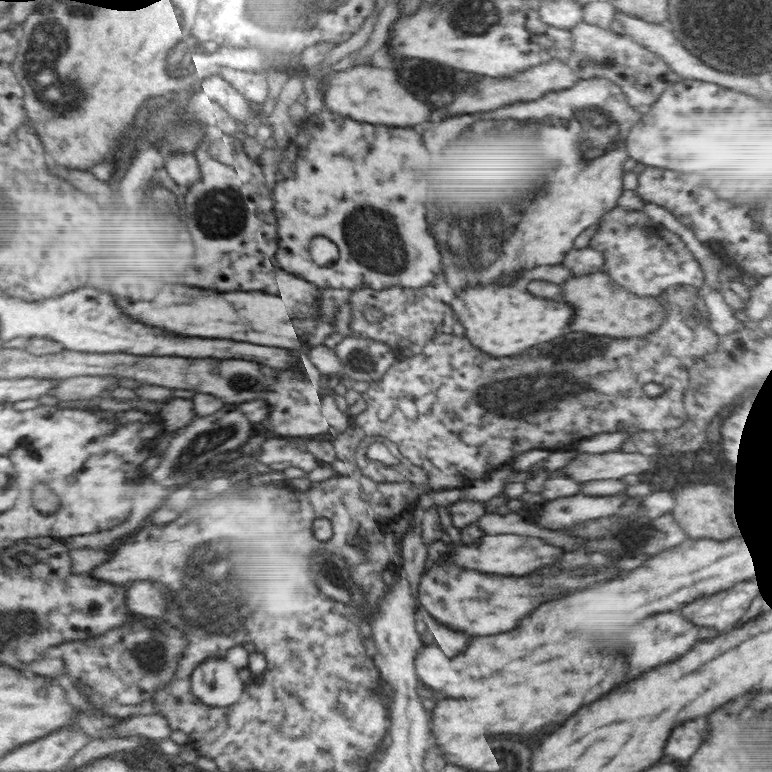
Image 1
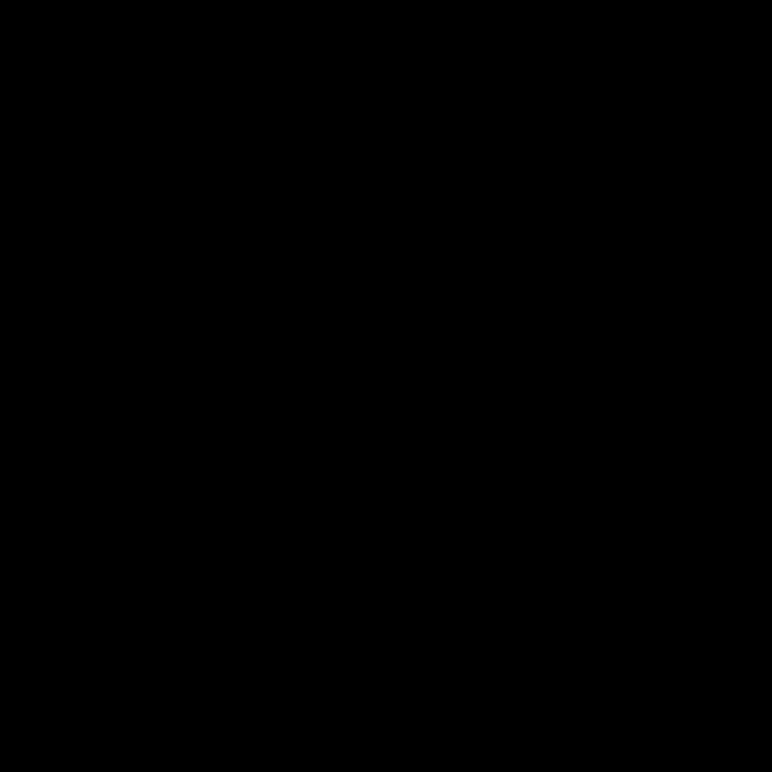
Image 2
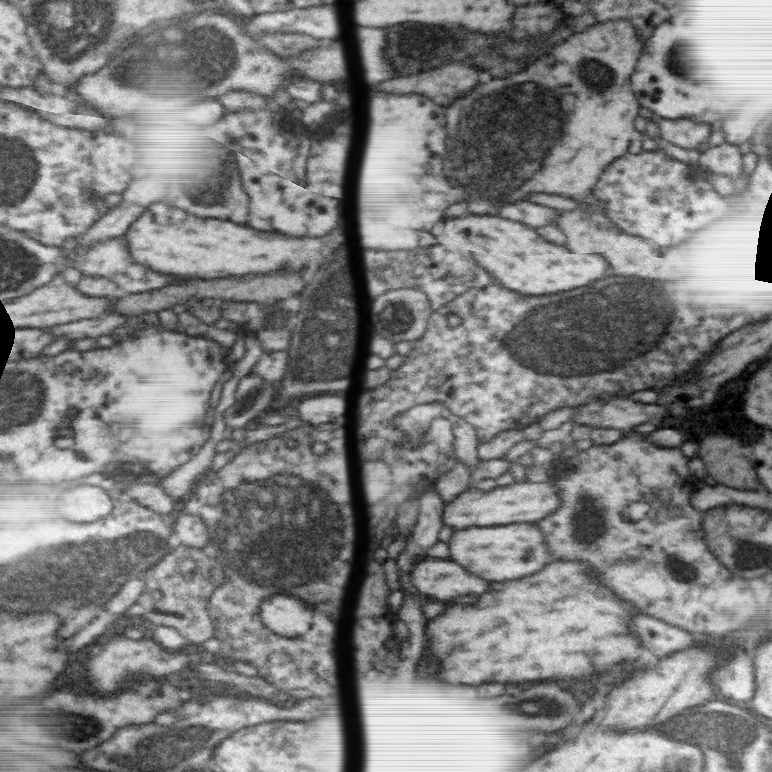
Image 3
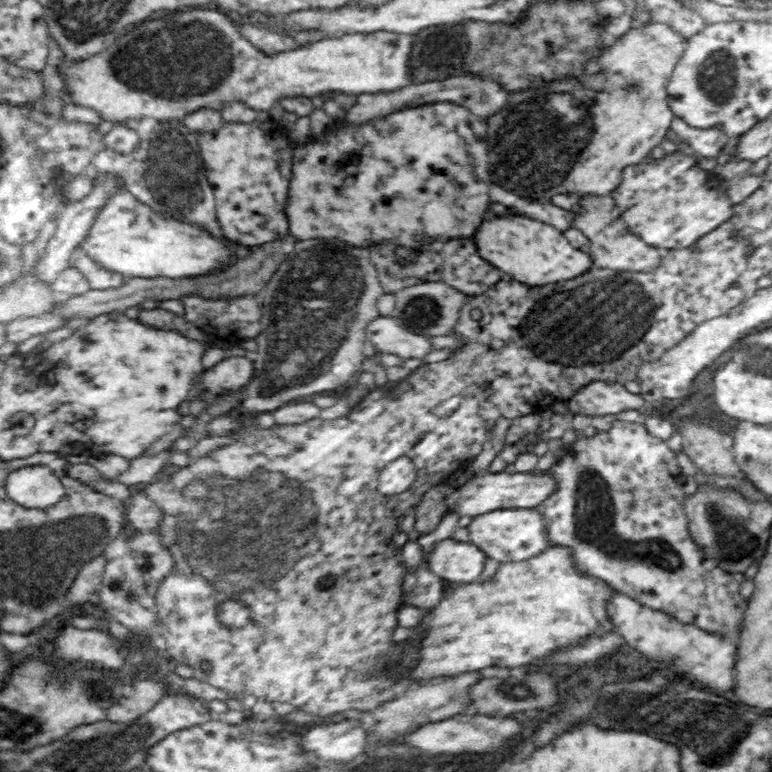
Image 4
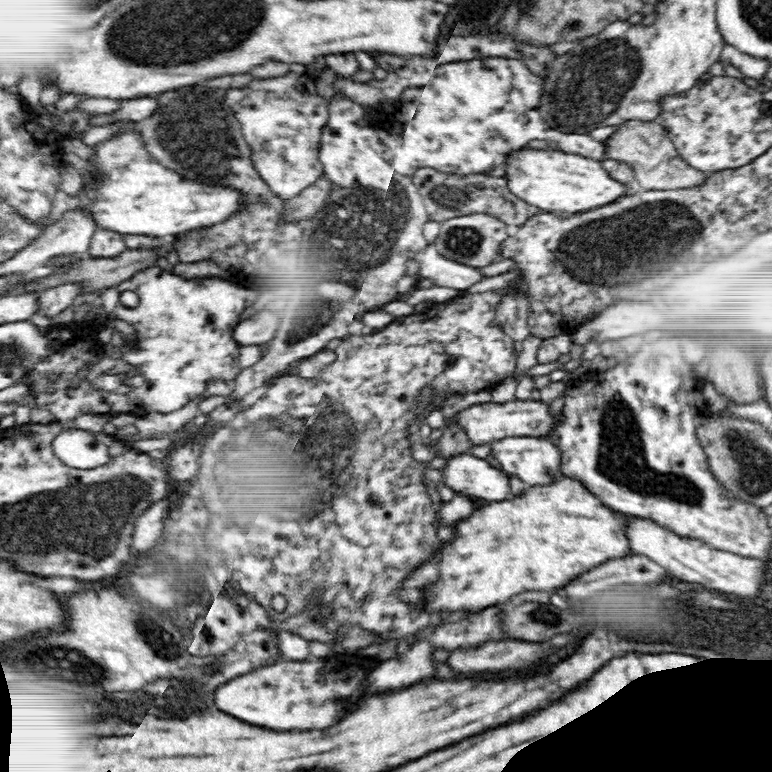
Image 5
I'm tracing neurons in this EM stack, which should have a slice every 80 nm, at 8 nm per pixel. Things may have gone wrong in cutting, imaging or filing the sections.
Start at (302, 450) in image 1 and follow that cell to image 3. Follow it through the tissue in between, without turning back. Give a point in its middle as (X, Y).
(320, 410)

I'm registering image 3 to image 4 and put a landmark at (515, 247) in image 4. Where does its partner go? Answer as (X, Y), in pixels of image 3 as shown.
(471, 241)

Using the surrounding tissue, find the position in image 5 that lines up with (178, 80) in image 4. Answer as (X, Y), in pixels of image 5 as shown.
(196, 44)

